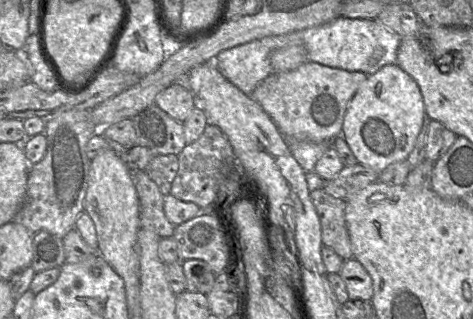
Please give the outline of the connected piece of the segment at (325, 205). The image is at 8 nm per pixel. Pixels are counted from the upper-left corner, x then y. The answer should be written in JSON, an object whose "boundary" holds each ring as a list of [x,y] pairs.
{"boundary":[[[322,187],[310,192],[320,218],[322,243],[332,248],[344,261],[353,258],[345,221],[346,199],[334,197]]]}

